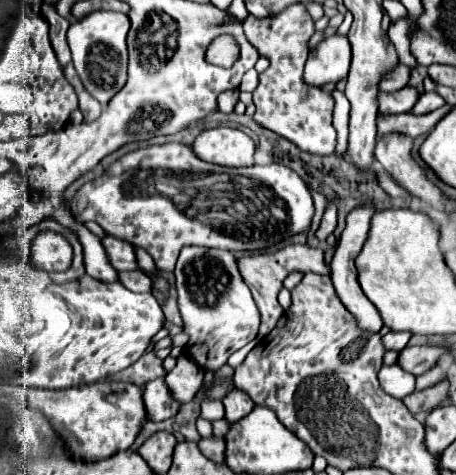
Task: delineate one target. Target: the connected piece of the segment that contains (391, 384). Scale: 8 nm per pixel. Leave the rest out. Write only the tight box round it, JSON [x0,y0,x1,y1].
[378,364,416,398]

